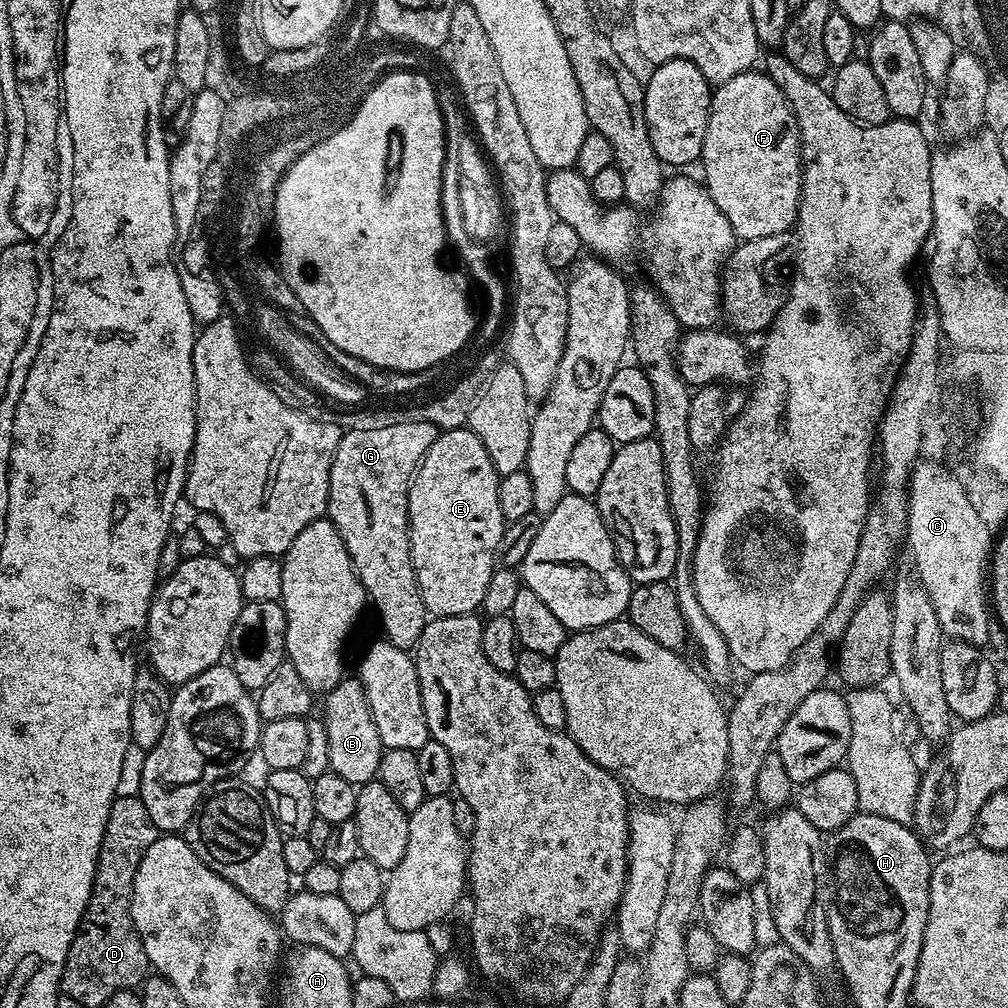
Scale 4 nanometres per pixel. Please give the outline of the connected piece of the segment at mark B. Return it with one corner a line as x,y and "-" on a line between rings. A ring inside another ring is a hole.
342,678
326,694
322,719
326,726
326,738
330,738
330,769
338,773
346,782
362,785
377,779
380,771
382,745
378,738
378,726
370,714
366,702
366,690
359,679

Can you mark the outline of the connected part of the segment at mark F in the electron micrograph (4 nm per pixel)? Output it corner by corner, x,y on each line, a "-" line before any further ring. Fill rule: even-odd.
749,70
730,78
730,82
715,85
700,160
704,164
703,185
710,198
714,198
718,210
726,214
733,232
740,240
778,236
787,233
787,228
789,231
795,225
796,212
800,209
802,182
800,131
796,116
792,113
792,105
767,72

